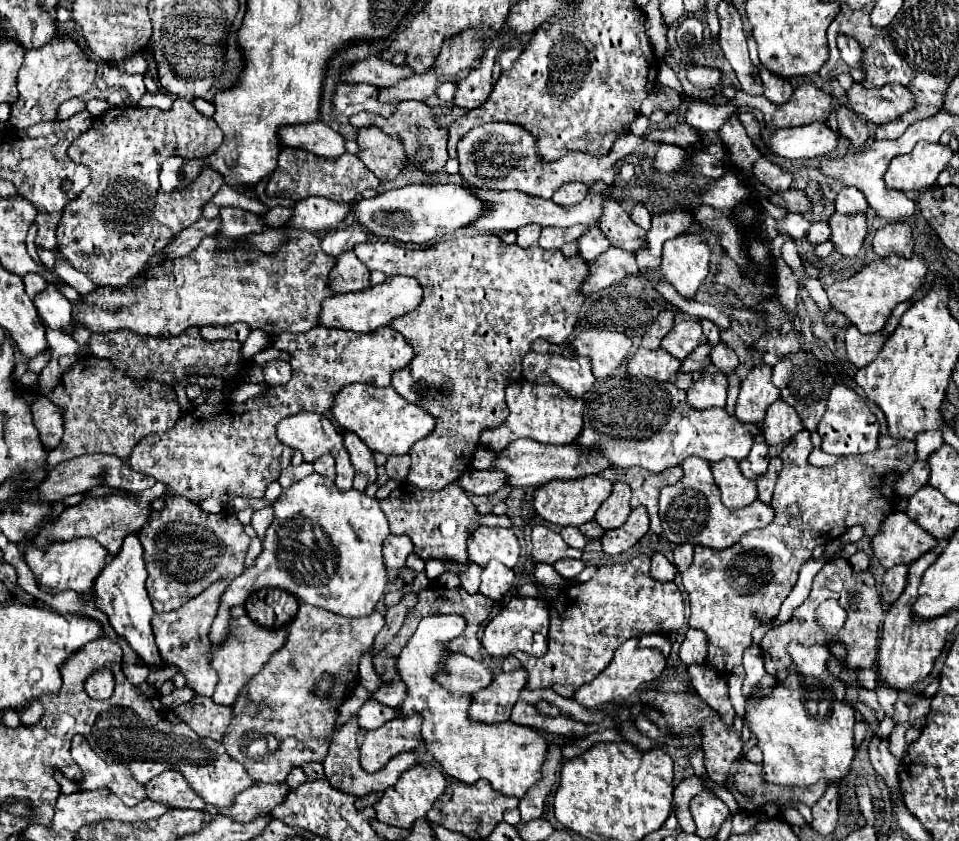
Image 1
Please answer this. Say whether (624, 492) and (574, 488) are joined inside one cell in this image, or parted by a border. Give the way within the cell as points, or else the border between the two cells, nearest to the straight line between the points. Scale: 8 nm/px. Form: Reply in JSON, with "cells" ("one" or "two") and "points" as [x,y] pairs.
{"cells":"two","points":[[594,520],[594,516],[597,512],[597,509],[599,509],[599,507],[609,498],[609,495],[611,495],[612,482]]}

